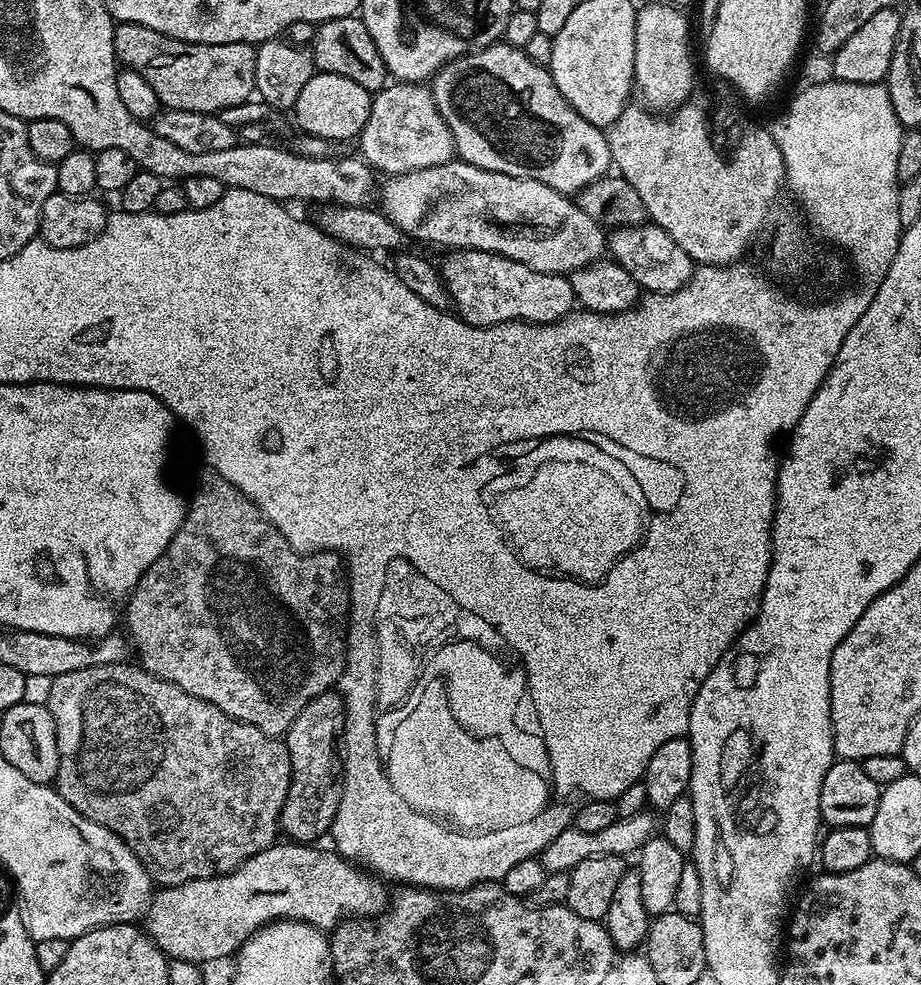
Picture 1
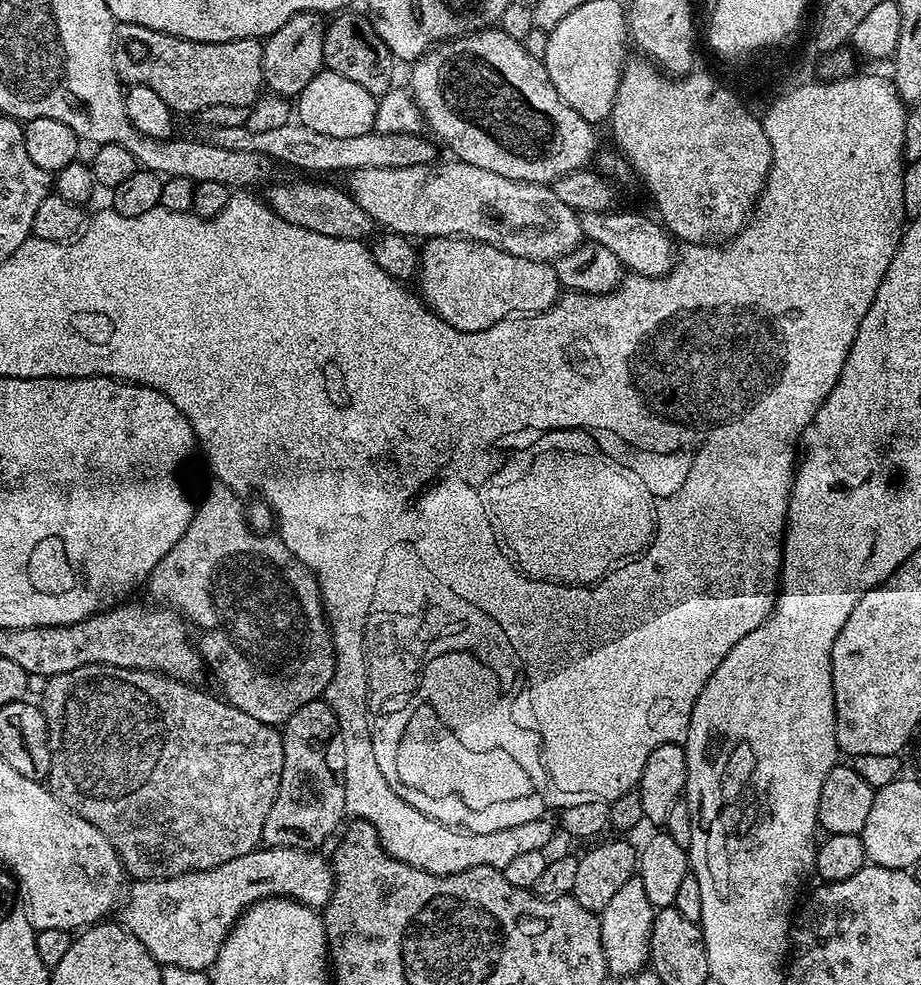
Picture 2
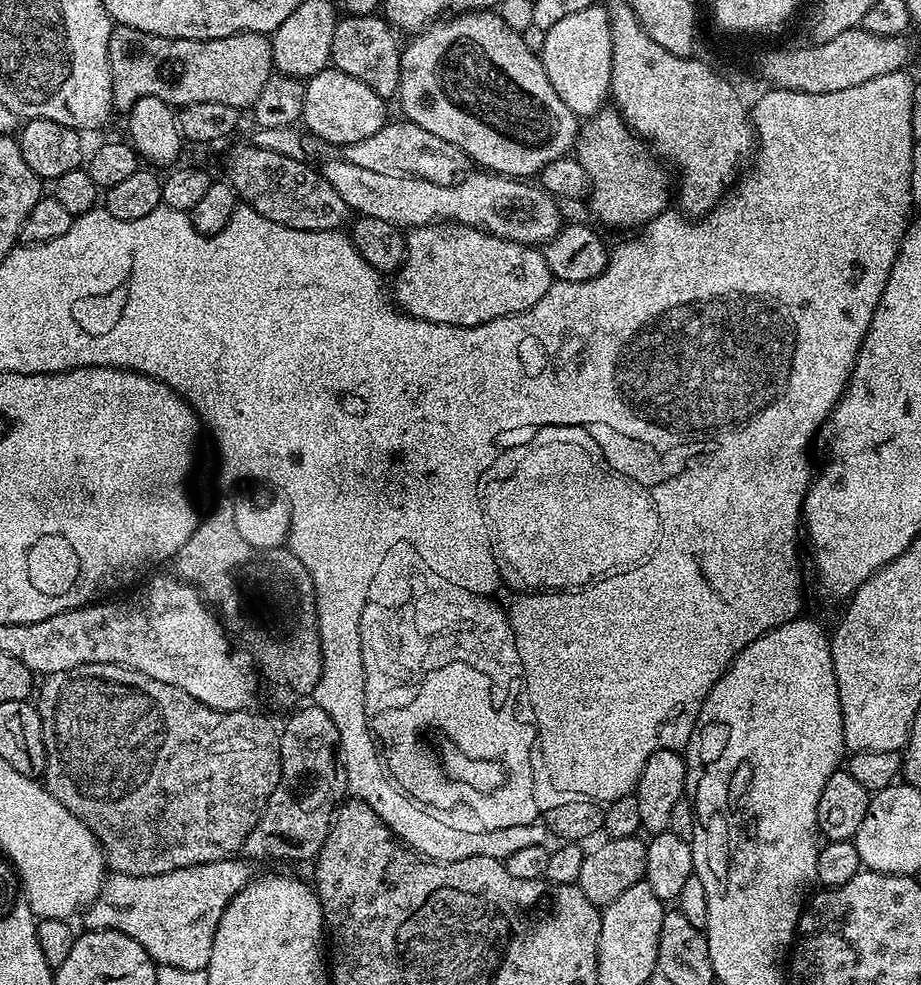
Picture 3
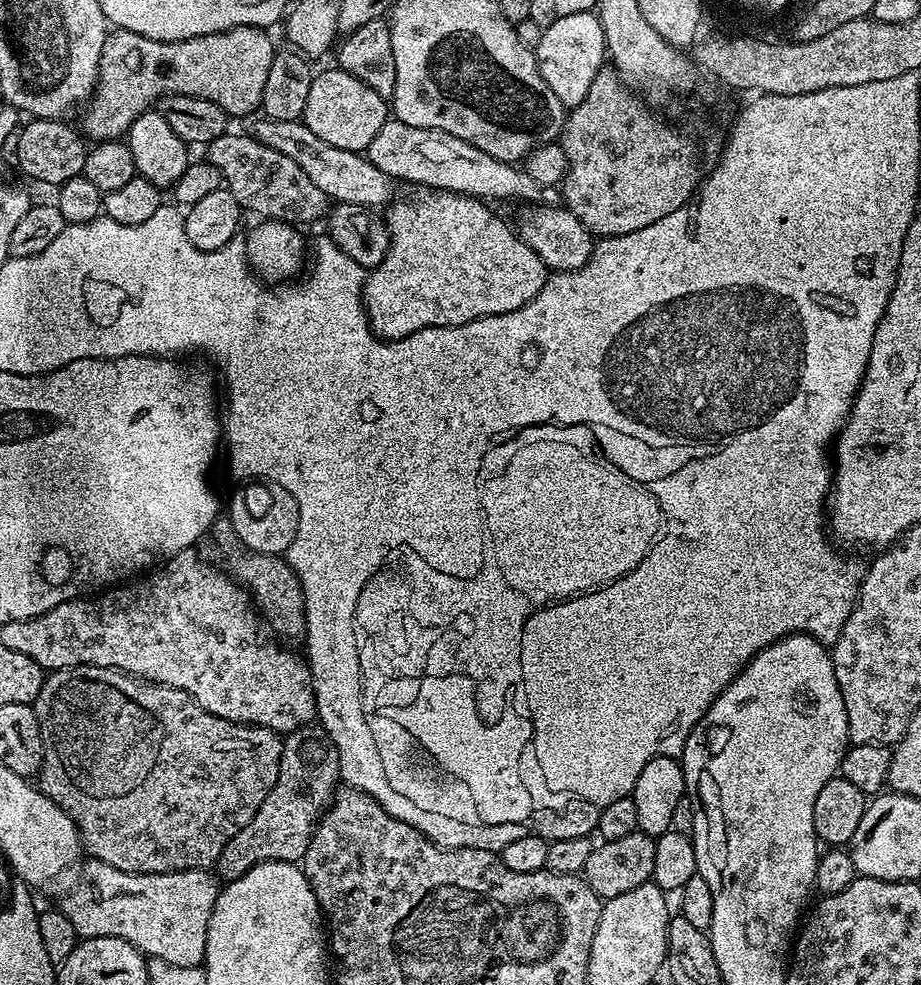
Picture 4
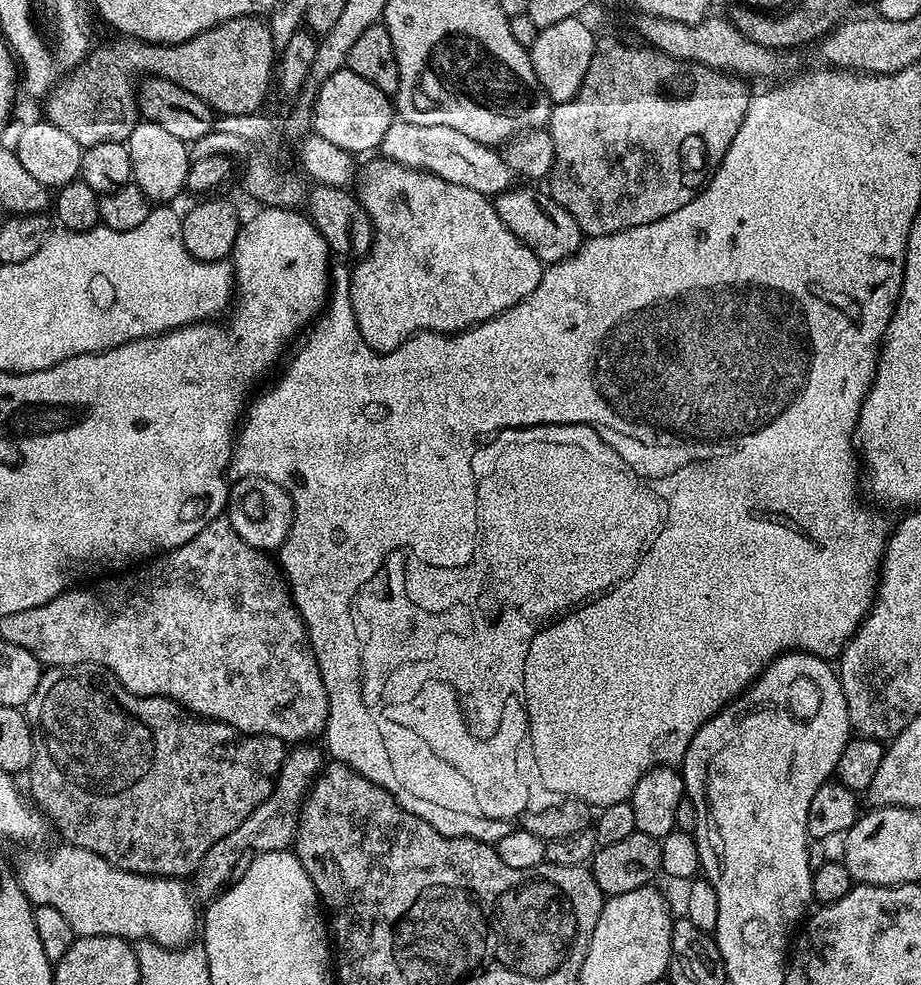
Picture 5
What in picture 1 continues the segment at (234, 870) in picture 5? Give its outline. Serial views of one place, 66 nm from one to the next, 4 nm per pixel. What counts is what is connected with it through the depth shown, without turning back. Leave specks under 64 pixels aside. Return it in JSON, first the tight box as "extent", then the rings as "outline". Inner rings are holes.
{"extent":[280,690,345,844],"outline":[[[334,690],[318,694],[294,718],[294,722],[288,727],[286,743],[290,754],[290,766],[292,767],[292,781],[290,790],[286,794],[286,802],[282,806],[280,815],[280,832],[289,841],[297,844],[311,844],[319,841],[319,836],[329,835],[332,823],[337,814],[340,801],[341,785],[338,779],[338,741],[344,730],[345,706],[343,697]]]}

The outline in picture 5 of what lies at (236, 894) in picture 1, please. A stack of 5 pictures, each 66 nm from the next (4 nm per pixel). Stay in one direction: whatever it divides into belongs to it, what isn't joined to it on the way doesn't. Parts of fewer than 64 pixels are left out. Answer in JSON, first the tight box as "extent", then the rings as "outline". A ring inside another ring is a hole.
{"extent":[18,842,198,948],"outline":[[[67,842],[59,845],[61,848],[57,852],[40,852],[37,856],[28,856],[21,862],[20,868],[18,864],[18,879],[20,888],[28,899],[36,906],[54,906],[54,910],[58,910],[58,914],[62,914],[62,918],[66,918],[66,922],[70,922],[73,933],[77,937],[81,936],[120,936],[129,942],[139,942],[142,940],[153,940],[155,944],[160,944],[164,948],[183,948],[191,945],[192,940],[198,936],[198,901],[189,885],[183,879],[173,878],[171,876],[143,876],[142,874],[134,874],[133,872],[124,872],[121,868],[116,868],[110,862],[106,862],[106,858],[102,858],[98,854],[94,854],[85,848],[76,848],[73,844]]]}

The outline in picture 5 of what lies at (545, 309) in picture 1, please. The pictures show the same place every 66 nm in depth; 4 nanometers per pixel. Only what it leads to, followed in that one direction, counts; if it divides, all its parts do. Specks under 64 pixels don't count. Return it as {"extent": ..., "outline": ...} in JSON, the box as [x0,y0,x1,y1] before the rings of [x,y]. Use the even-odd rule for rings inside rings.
{"extent":[350,158,545,352],"outline":[[[385,158],[377,159],[370,161],[365,168],[363,165],[358,172],[358,185],[360,184],[358,199],[366,210],[374,230],[372,249],[357,263],[360,265],[356,269],[353,267],[350,272],[352,277],[350,302],[354,306],[354,316],[362,338],[366,338],[366,342],[373,350],[393,352],[398,346],[405,344],[409,336],[414,336],[418,332],[442,332],[445,334],[465,332],[468,328],[475,328],[477,324],[484,324],[487,320],[493,320],[498,314],[510,310],[518,302],[525,300],[534,290],[534,286],[538,286],[545,265],[540,263],[534,250],[530,250],[530,246],[526,246],[514,234],[510,234],[506,222],[502,222],[502,218],[498,218],[498,210],[489,197],[467,186],[458,186],[457,183],[448,182],[445,178],[436,177],[433,173],[424,172],[422,169],[400,165],[396,161]]]}

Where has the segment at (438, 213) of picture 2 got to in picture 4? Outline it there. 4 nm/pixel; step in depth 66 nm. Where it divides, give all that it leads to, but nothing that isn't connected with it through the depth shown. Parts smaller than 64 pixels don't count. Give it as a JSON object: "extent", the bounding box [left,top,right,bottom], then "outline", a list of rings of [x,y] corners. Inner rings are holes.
{"extent":[250,118,394,210],"outline":[[[260,118],[260,121],[250,128],[250,132],[258,142],[292,158],[314,185],[328,196],[329,201],[380,210],[393,199],[394,180],[374,166],[367,155],[350,150],[338,150],[338,146],[330,146],[330,142],[322,142],[322,138],[314,134],[314,130],[304,125],[303,119],[278,122]]]}

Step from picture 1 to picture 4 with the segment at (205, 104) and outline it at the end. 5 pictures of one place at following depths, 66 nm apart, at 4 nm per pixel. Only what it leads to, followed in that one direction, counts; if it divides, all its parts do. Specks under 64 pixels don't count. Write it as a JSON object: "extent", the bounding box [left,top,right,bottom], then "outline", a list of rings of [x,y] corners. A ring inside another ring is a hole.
{"extent":[83,26,274,142],"outline":[[[238,26],[218,34],[162,42],[146,38],[142,34],[134,34],[125,28],[109,31],[102,46],[100,78],[96,81],[95,92],[83,109],[83,135],[92,142],[121,139],[142,113],[149,111],[165,96],[202,98],[206,102],[214,102],[214,106],[222,106],[222,110],[232,118],[248,116],[252,111],[255,113],[262,102],[262,90],[266,90],[266,77],[270,75],[274,55],[272,40],[268,35],[269,33],[262,28]]]}

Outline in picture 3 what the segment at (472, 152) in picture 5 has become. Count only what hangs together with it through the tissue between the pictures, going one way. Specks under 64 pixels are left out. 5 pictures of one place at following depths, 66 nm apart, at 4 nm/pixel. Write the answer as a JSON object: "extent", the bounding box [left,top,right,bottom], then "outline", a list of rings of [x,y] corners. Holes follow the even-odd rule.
{"extent":[338,120,470,185],"outline":[[[405,120],[389,121],[384,124],[382,130],[378,130],[370,138],[341,145],[338,156],[339,159],[353,162],[354,166],[365,167],[366,170],[421,177],[436,185],[456,183],[458,177],[461,177],[470,166],[468,156],[452,142],[439,138],[428,130],[422,130],[416,123]]]}

